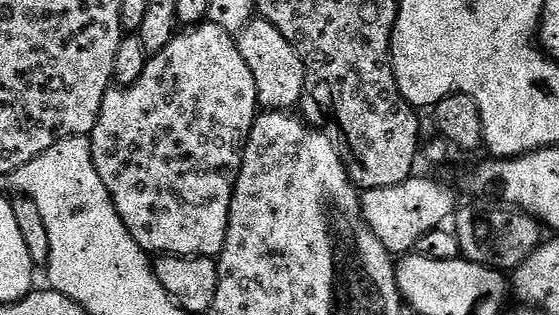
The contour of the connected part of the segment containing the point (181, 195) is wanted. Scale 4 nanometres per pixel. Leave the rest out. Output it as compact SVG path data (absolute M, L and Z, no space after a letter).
M205 22L185 34L177 35L169 42L166 50L155 53L149 59L146 70L142 70L142 78L129 88L113 86L109 88L106 98L102 98L102 110L98 114L98 122L94 126L90 137L92 142L92 157L94 166L98 170L98 178L102 178L102 186L110 194L126 230L138 242L142 251L165 256L182 256L187 258L216 258L226 242L228 220L232 216L232 195L236 193L236 179L242 170L242 158L250 138L250 130L254 126L258 115L256 102L256 83L254 74L250 74L250 66L246 66L246 58L242 58L240 45L234 39L233 33L222 30L218 25Z

